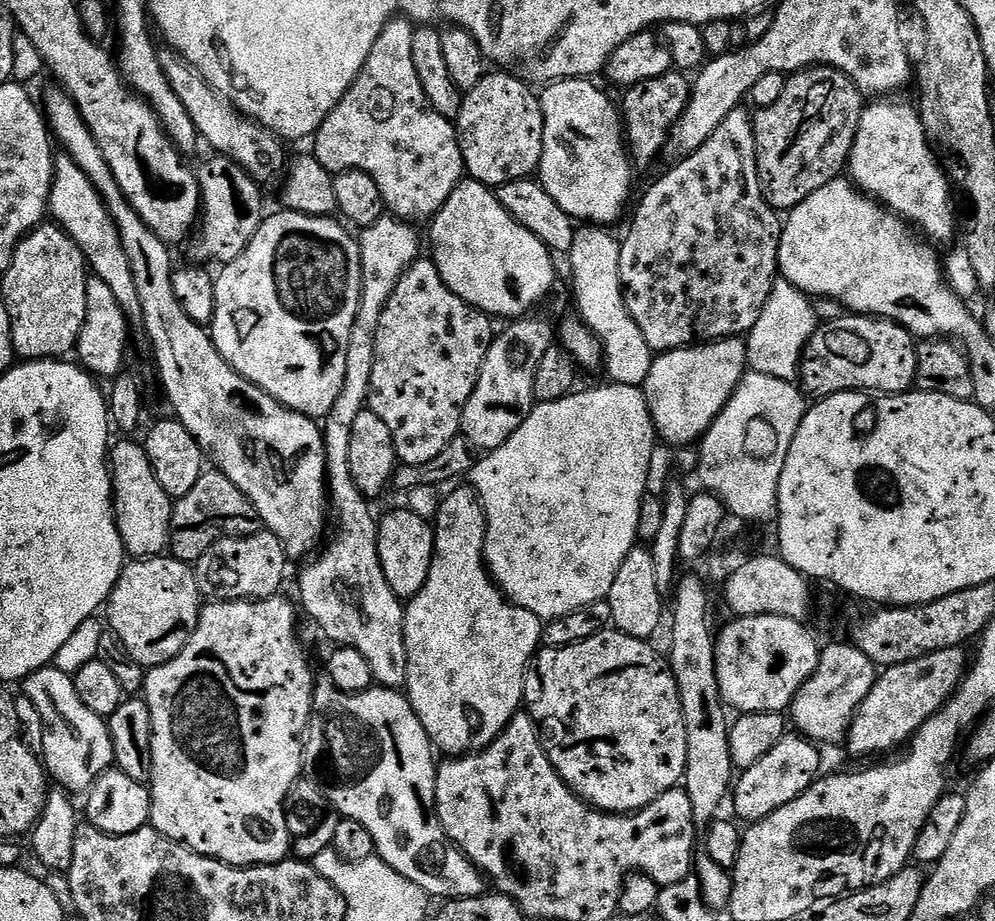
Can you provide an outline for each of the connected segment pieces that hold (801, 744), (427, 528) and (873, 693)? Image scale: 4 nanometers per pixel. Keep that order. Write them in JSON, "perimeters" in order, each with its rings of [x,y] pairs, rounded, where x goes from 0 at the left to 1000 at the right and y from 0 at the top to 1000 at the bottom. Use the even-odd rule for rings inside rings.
{"perimeters":[[[[789,797],[786,806],[782,806],[782,810],[778,810],[770,823],[743,839],[734,864],[734,877],[736,873],[737,879],[745,886],[743,889],[752,890],[748,893],[759,893],[778,884],[778,879],[786,879],[790,871],[798,871],[798,866],[820,850],[826,838],[823,815],[825,813],[811,799]]],[[[398,552],[380,565],[380,606],[384,610],[384,623],[392,632],[392,641],[403,649],[413,649],[428,636],[432,623],[434,603],[438,592],[438,579],[435,570],[430,569],[418,556],[410,552]]],[[[969,704],[943,706],[919,719],[907,719],[897,725],[889,725],[883,731],[870,758],[856,776],[856,787],[852,789],[850,809],[856,821],[872,821],[875,817],[892,817],[895,812],[912,809],[921,794],[937,776],[949,768],[958,751],[965,745],[971,733]]]]}

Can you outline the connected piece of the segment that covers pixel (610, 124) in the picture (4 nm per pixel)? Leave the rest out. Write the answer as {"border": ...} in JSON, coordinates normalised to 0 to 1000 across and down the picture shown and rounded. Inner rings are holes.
{"border":[[[591,85],[560,87],[542,101],[543,118],[547,125],[547,157],[541,195],[547,201],[549,211],[553,211],[553,215],[557,215],[557,219],[561,219],[576,240],[590,241],[595,245],[615,245],[631,221],[637,178],[629,160],[629,144],[620,114],[618,117],[614,106],[595,90]]]}

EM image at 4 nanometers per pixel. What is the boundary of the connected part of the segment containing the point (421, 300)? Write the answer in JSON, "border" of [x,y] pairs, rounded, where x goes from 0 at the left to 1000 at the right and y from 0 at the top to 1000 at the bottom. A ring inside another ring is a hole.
{"border":[[[434,280],[417,282],[404,298],[400,311],[396,311],[396,319],[392,319],[392,328],[388,328],[388,332],[384,337],[384,345],[380,350],[378,383],[376,384],[376,406],[372,410],[369,442],[376,450],[380,450],[380,454],[384,454],[384,458],[388,458],[388,463],[392,466],[392,471],[396,476],[398,498],[402,504],[436,502],[438,494],[444,493],[444,489],[448,489],[448,484],[452,484],[452,480],[463,472],[462,459],[464,458],[466,442],[472,432],[472,428],[476,428],[476,419],[482,409],[484,393],[488,393],[490,378],[496,368],[493,351],[495,352],[495,349],[489,340],[475,334],[464,324],[458,321],[456,315],[452,315],[448,306],[444,304],[444,298],[441,296],[441,293],[438,291],[438,283]]]}

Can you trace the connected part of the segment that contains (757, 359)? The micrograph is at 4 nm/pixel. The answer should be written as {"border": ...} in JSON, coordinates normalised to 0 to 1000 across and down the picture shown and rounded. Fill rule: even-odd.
{"border":[[[787,302],[781,303],[776,318],[756,359],[751,362],[752,400],[758,404],[774,406],[774,410],[799,414],[804,407],[804,391],[808,377],[820,360],[822,346],[816,336],[817,327],[803,317],[797,308]]]}

